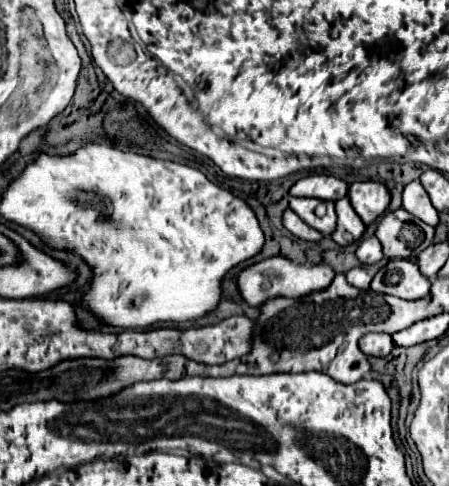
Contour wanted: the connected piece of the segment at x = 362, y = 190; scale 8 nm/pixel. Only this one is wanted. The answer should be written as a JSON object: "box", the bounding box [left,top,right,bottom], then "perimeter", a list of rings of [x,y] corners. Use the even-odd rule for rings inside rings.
{"box":[348,181,390,225],"perimeter":[[[356,181],[348,189],[348,197],[352,207],[360,215],[360,219],[370,225],[376,221],[390,203],[390,193],[382,183],[376,181]]]}

